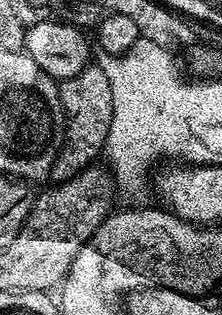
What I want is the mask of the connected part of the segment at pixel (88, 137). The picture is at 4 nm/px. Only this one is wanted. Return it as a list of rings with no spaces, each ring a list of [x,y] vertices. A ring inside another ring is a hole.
[[[95,63],[85,65],[78,75],[59,82],[58,105],[64,108],[68,116],[68,130],[63,130],[62,144],[52,164],[51,176],[57,177],[57,182],[63,183],[76,176],[81,169],[89,168],[96,156],[105,152],[108,143],[108,132],[112,122],[112,88],[108,82],[108,74]]]

